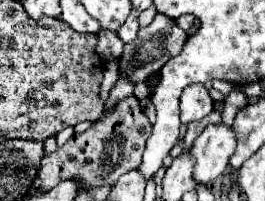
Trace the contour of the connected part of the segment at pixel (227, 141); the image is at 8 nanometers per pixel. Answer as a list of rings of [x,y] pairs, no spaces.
[[[210,125],[192,145],[194,175],[192,179],[200,185],[208,185],[218,179],[228,167],[228,159],[236,149],[234,131],[226,125]]]

